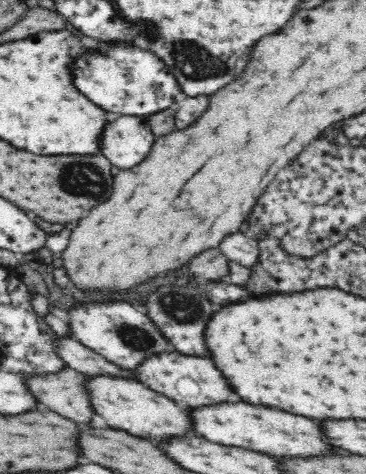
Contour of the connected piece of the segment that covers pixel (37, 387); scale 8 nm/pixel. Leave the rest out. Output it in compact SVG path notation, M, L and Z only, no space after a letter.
M70 367L60 372L32 379L28 387L35 393L42 406L76 422L89 425L95 414L91 391L88 388L91 377Z

